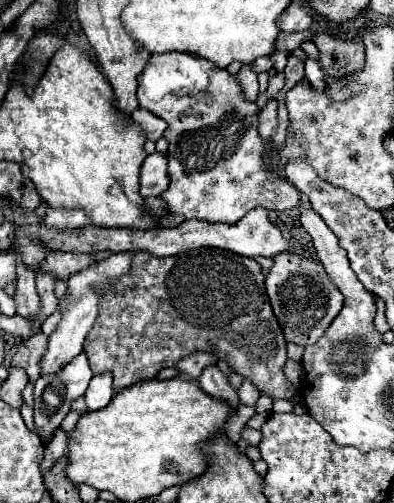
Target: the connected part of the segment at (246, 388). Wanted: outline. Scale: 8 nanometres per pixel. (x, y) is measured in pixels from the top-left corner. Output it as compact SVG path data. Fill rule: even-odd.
M243 379L243 385L239 387L237 393L239 393L239 399L243 405L255 405L261 395L261 393L257 393L257 387L253 387L253 381L249 381L249 379Z

